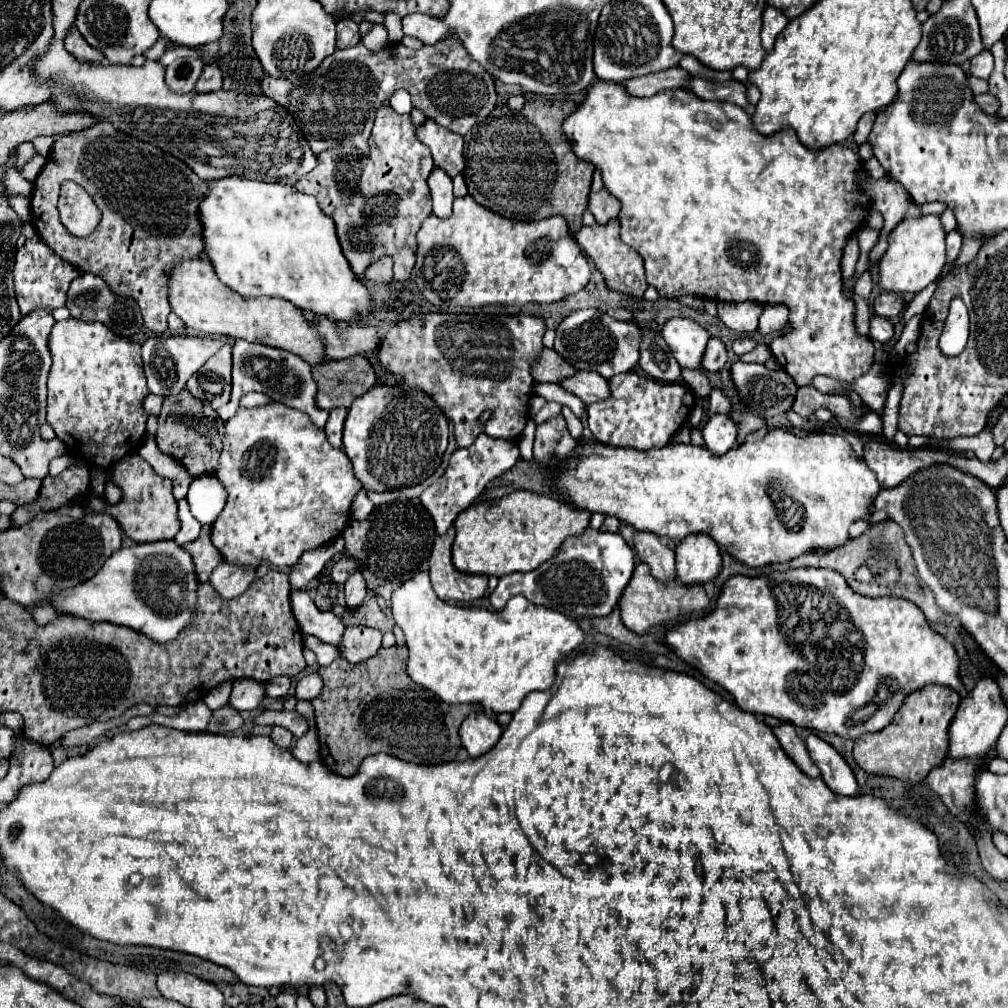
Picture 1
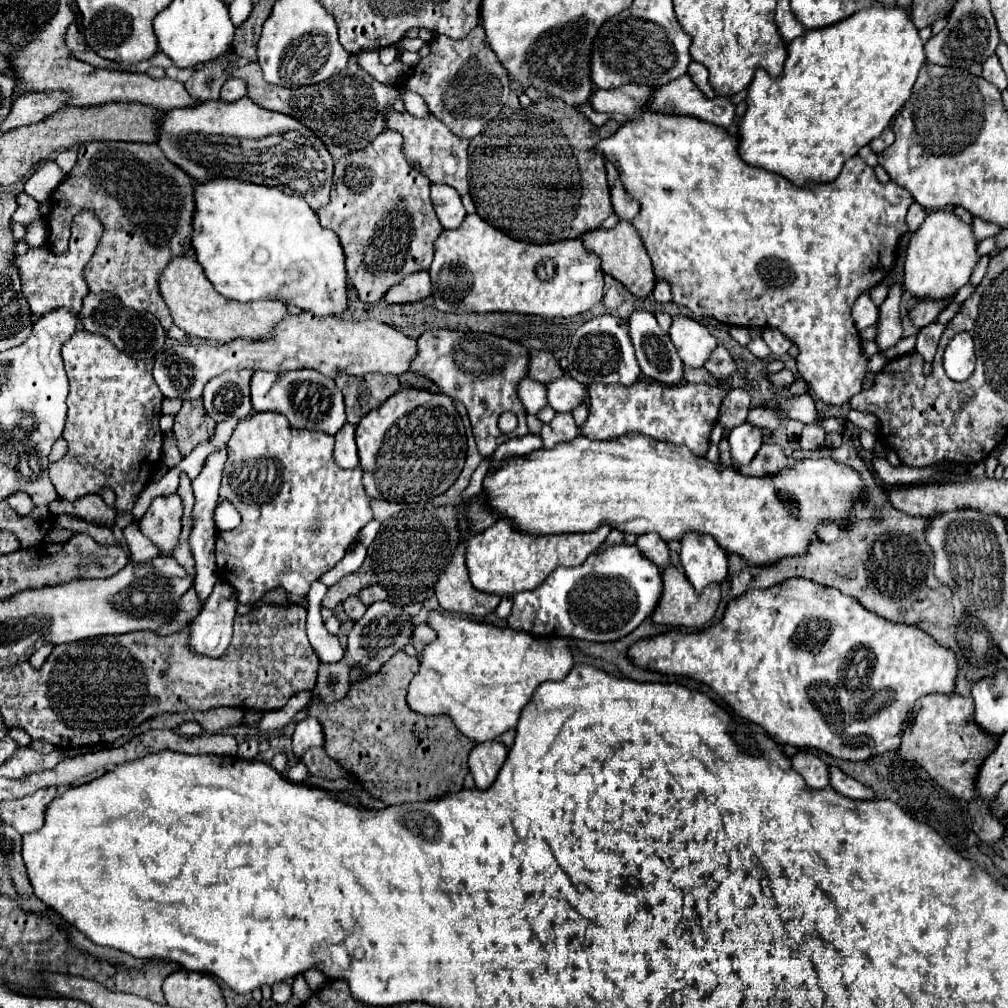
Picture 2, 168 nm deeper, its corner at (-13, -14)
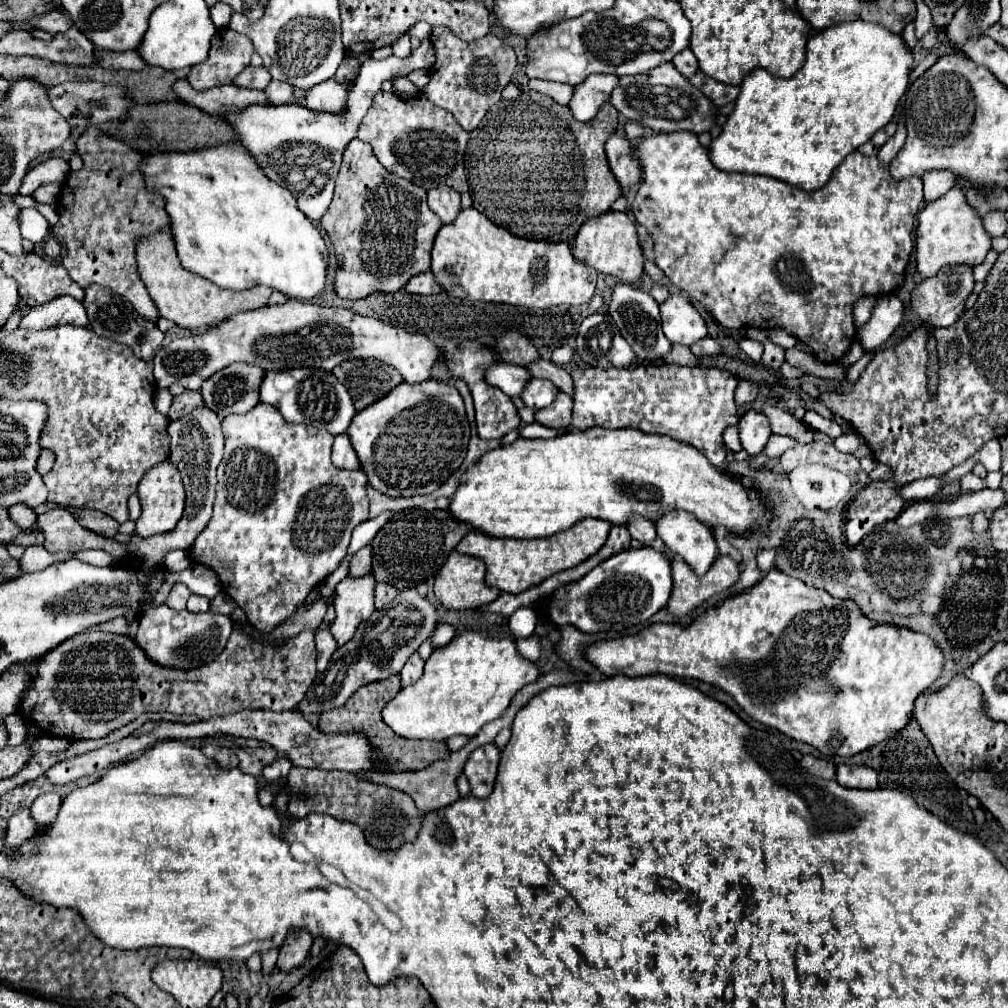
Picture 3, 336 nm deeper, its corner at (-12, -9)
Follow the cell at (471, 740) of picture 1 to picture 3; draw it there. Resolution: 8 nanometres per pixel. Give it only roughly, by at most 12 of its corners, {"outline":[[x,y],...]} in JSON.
{"outline":[[478,747],[464,765],[470,795],[492,793],[500,751]]}

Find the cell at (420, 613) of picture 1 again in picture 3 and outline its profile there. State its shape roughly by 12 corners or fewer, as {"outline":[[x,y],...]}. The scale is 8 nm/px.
{"outline":[[512,637],[434,651],[382,709],[404,739],[474,737],[540,675]]}

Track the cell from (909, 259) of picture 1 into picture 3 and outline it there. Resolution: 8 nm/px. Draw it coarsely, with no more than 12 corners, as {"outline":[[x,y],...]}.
{"outline":[[960,183],[918,213],[922,277],[980,265],[992,239]]}

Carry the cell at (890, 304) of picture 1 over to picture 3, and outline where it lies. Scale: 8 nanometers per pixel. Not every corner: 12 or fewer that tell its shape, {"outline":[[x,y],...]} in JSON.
{"outline":[[970,265],[944,267],[912,291],[912,309],[950,327],[974,289]]}

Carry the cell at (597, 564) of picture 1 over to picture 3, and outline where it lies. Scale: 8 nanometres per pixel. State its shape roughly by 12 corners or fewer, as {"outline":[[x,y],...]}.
{"outline":[[622,551],[574,587],[546,617],[586,633],[622,631],[668,603],[668,557]]}

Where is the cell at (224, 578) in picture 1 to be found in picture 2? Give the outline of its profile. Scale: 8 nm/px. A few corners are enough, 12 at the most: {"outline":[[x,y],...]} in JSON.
{"outline":[[217,580],[191,626],[193,652],[217,658],[231,642],[235,588]]}

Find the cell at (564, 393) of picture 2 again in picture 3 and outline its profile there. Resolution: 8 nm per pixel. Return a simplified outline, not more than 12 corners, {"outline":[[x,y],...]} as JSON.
{"outline":[[530,379],[522,401],[542,409],[554,401],[552,381]]}

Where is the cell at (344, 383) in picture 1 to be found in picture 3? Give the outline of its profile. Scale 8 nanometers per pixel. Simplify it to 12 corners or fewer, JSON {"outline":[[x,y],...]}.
{"outline":[[374,359],[334,367],[358,411],[388,395],[402,375]]}

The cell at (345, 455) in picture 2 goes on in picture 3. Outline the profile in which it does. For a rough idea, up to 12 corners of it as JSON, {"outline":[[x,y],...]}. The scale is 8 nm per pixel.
{"outline":[[348,435],[334,439],[332,463],[340,469],[360,469]]}

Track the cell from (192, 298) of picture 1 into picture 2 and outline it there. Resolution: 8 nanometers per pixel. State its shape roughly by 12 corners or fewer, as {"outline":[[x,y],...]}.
{"outline":[[193,250],[159,278],[175,326],[215,344],[271,340],[281,300],[213,288]]}

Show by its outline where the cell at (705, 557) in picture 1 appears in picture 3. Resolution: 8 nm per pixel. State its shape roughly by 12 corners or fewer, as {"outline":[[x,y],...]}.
{"outline":[[686,511],[654,521],[666,547],[696,575],[718,557],[712,531]]}

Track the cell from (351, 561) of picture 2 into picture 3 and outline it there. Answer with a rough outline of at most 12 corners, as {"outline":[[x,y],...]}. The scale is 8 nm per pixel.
{"outline":[[362,547],[350,561],[350,575],[372,571],[372,547]]}

